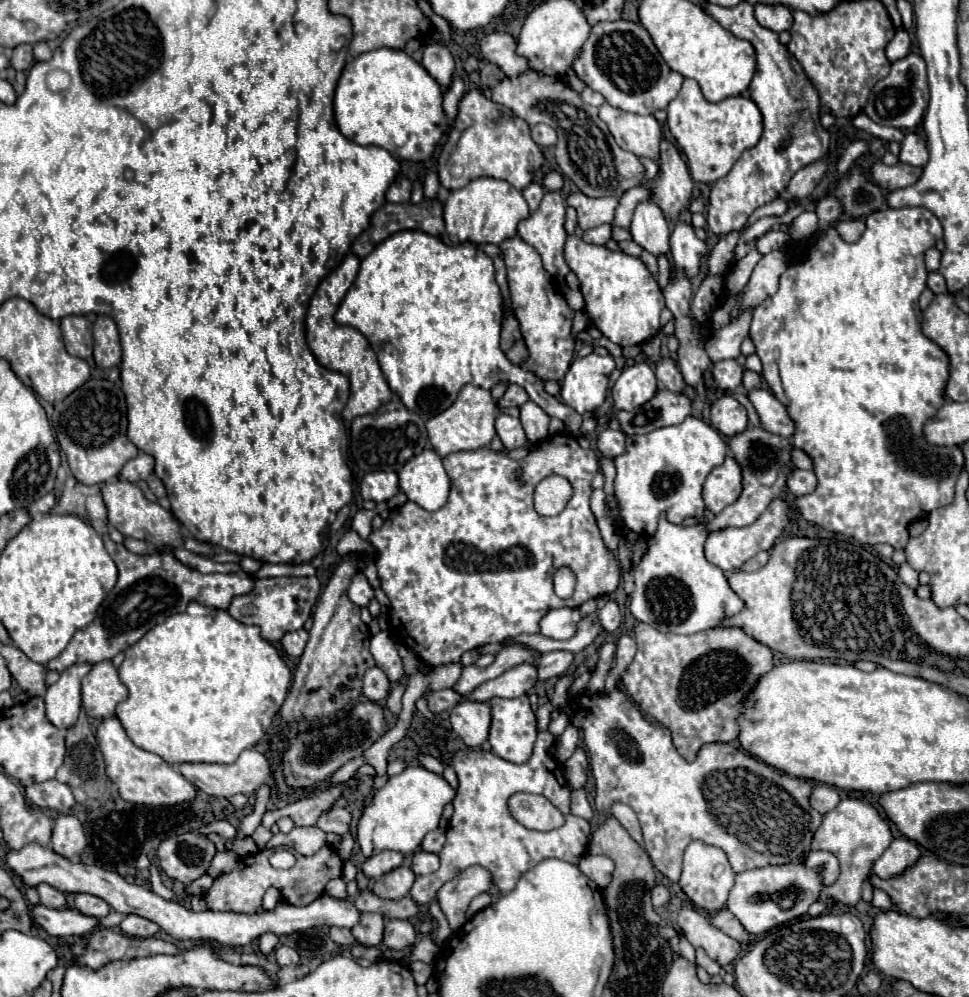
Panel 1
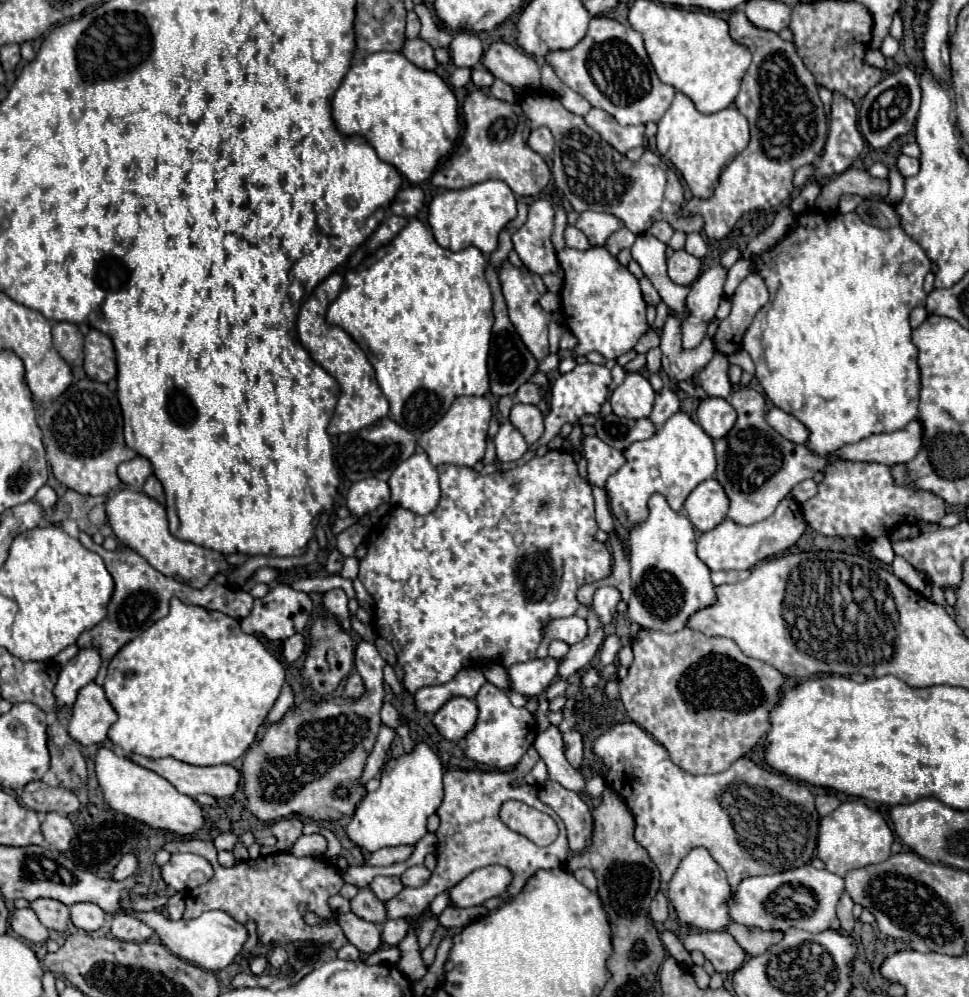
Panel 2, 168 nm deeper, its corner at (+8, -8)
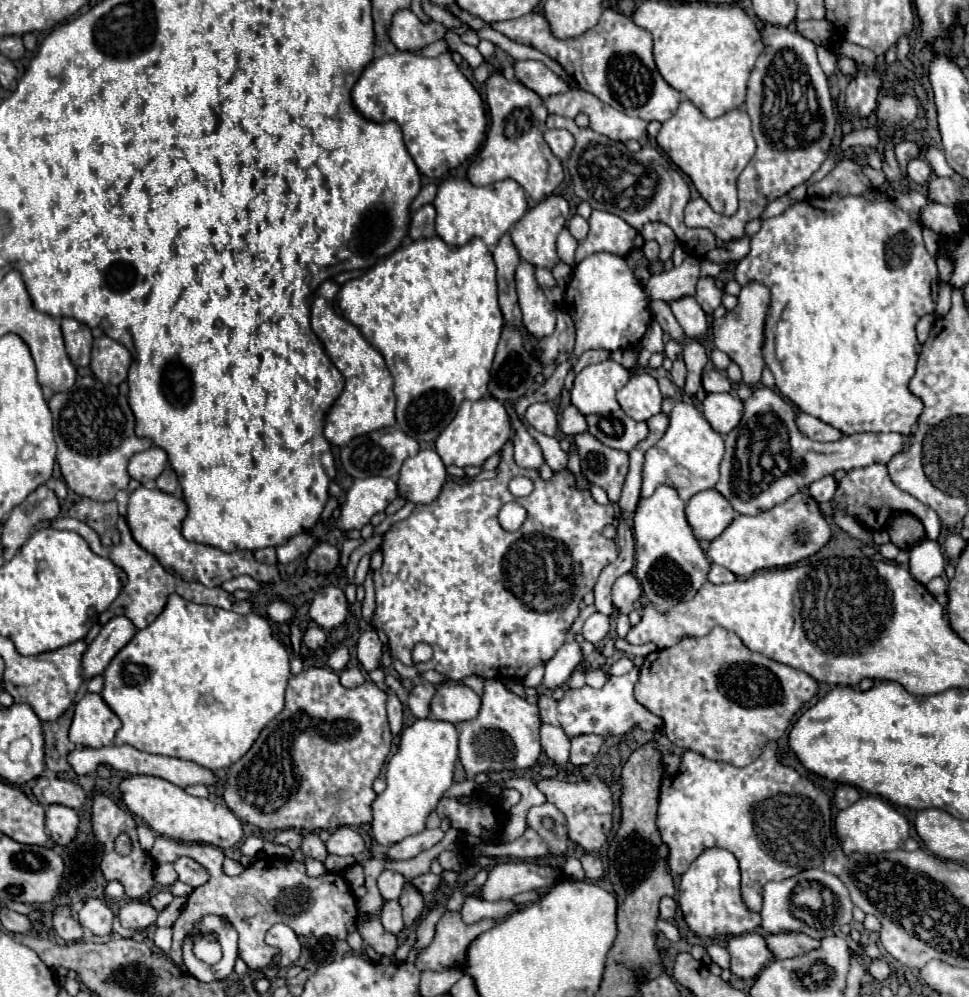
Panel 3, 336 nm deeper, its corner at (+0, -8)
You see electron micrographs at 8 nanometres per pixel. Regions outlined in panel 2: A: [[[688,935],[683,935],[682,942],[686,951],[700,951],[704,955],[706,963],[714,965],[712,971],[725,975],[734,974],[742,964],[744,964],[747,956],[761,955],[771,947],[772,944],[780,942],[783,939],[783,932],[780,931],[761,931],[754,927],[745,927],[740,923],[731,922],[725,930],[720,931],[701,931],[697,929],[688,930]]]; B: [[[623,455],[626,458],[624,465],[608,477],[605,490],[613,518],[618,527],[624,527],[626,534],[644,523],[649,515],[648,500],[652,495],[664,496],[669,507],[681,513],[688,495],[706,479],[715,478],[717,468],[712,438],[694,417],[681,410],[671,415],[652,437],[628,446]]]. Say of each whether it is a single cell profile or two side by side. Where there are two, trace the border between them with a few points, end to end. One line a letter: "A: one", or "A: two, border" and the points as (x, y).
A: two, border (724, 930), (743, 949), (746, 956)
B: one

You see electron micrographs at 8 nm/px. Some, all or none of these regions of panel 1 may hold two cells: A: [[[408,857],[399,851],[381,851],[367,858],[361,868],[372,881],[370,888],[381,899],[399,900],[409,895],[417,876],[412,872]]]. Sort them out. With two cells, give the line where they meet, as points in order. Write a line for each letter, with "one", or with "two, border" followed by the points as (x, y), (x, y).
A: two, border (406, 864), (398, 865), (372, 881)

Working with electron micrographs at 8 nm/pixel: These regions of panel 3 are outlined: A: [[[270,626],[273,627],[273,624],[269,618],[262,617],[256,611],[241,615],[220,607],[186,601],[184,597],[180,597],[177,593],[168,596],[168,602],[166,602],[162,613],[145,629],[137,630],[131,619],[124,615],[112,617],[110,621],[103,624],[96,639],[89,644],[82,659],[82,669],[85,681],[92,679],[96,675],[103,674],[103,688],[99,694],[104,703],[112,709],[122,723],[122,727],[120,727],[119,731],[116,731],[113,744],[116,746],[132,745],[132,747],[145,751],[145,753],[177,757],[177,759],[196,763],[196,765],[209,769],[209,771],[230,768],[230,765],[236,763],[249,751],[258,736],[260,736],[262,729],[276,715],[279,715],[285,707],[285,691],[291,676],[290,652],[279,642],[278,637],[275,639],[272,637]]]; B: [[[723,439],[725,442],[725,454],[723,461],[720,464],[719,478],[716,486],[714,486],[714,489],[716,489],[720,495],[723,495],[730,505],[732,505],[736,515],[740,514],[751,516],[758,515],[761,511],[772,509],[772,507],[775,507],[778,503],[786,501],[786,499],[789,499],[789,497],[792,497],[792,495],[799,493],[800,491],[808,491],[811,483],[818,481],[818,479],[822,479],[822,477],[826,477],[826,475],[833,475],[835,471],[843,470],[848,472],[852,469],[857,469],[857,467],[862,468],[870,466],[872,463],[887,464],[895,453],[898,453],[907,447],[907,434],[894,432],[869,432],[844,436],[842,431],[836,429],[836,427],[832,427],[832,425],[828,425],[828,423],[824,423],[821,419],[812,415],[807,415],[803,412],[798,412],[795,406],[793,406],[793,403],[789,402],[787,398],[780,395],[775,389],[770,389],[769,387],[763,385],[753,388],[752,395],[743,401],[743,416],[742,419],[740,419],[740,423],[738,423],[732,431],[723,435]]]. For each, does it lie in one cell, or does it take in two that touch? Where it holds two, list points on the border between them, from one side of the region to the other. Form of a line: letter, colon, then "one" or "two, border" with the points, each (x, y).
A: two, border (137, 630), (130, 640), (109, 661), (103, 673)
B: two, border (798, 412), (795, 418), (796, 425), (810, 438), (821, 441), (833, 441), (844, 436)

